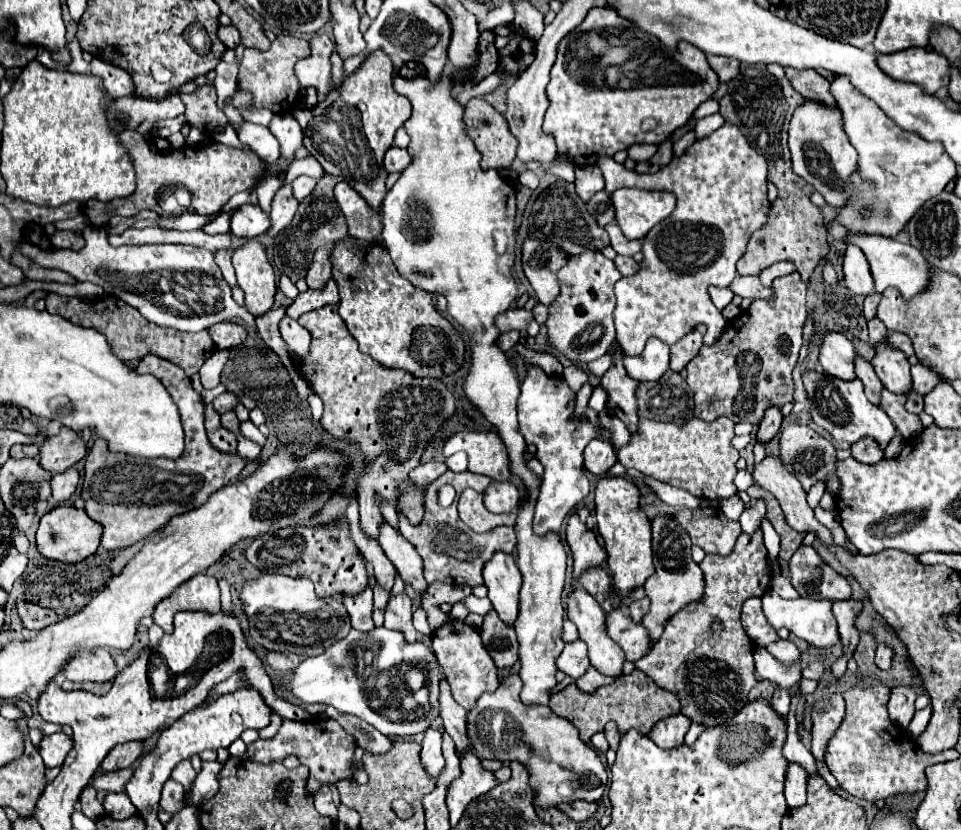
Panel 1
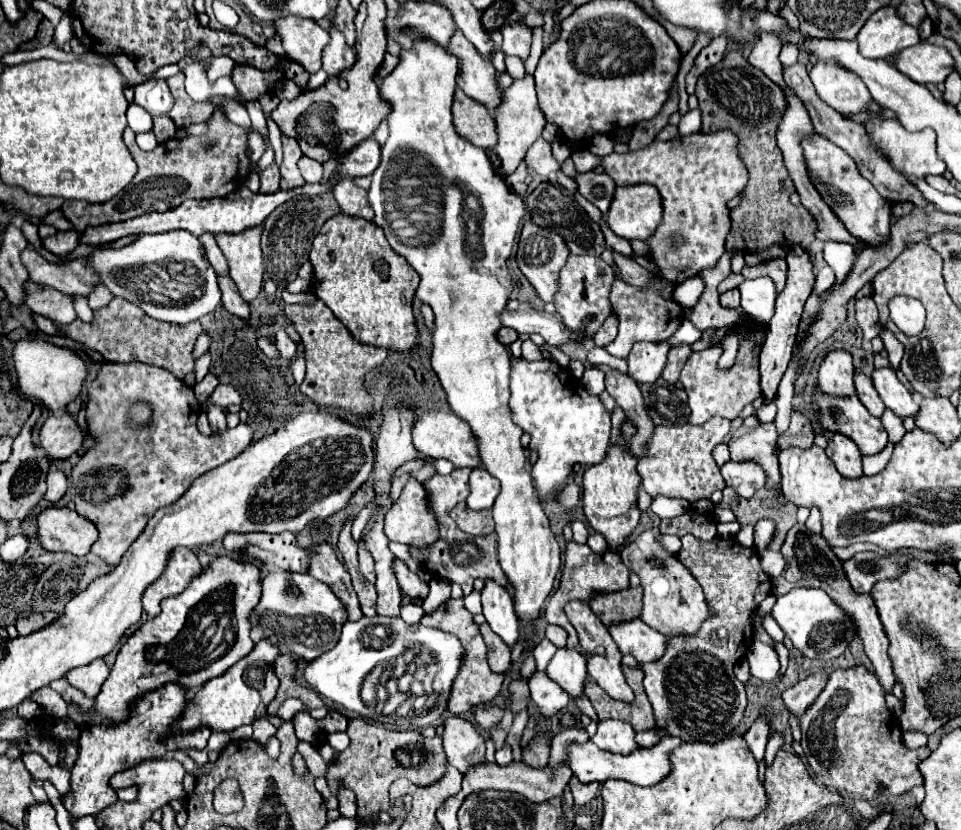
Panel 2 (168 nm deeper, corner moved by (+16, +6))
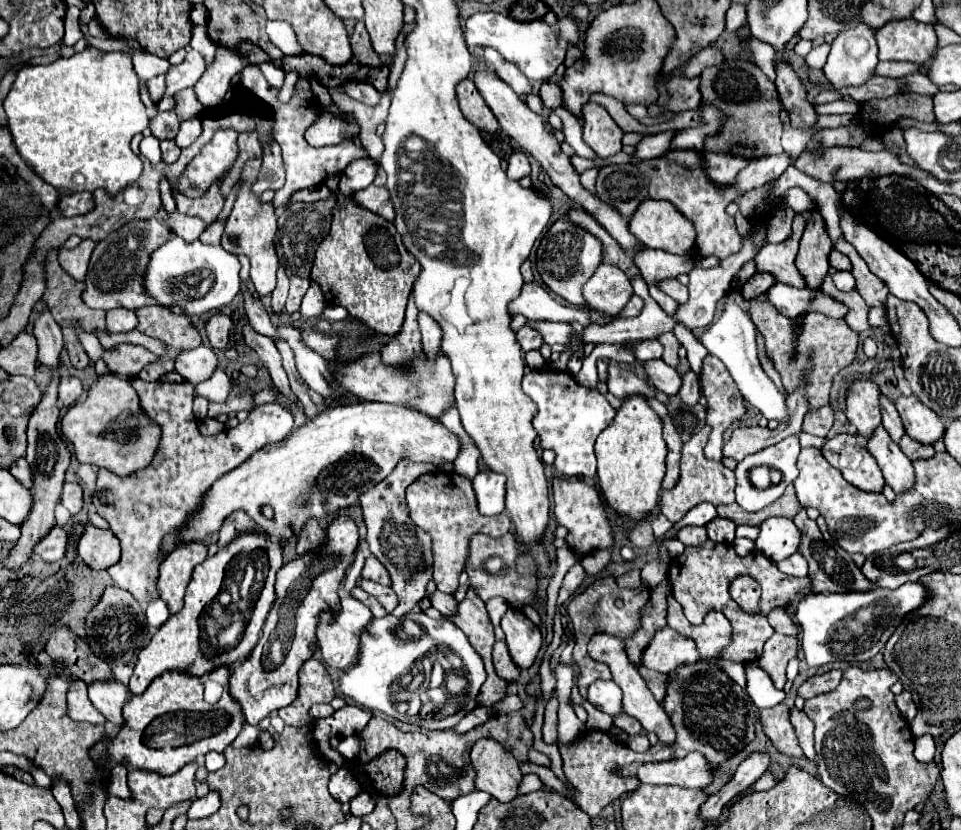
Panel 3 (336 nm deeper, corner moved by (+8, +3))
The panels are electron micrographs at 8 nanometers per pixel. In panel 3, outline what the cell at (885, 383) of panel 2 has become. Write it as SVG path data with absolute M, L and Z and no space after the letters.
M914 395L910 397L896 397L894 405L900 413L900 419L904 423L906 433L922 443L934 443L944 435L944 423L942 419L930 411L930 407L924 407Z

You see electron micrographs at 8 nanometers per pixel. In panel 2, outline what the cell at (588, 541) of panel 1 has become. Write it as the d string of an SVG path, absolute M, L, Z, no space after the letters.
M568 542L568 548L566 548L566 566L564 566L562 582L560 582L560 588L550 598L550 602L546 604L546 614L544 616L546 616L546 620L550 624L562 626L568 632L568 644L566 644L566 648L580 652L576 630L570 624L570 620L566 618L566 614L564 614L564 606L568 602L572 602L572 600L580 600L580 602L588 604L596 594L602 594L602 592L618 592L618 590L626 590L626 588L630 588L628 568L624 566L624 562L620 560L618 554L614 554L610 550L608 550L608 556L606 554L596 554L586 544L582 546L582 544L576 544L576 542Z

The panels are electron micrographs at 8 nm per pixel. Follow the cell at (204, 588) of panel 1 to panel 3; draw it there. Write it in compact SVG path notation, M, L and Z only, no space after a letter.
M186 543L176 547L160 565L158 593L160 599L168 605L170 613L178 613L182 609L182 597L190 583L192 571L198 563L206 559L206 545L202 543Z

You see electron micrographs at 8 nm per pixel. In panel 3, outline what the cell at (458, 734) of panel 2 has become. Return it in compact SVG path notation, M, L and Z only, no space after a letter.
M478 739L470 749L470 763L476 767L476 789L490 793L498 801L514 799L522 779L518 761L494 739Z

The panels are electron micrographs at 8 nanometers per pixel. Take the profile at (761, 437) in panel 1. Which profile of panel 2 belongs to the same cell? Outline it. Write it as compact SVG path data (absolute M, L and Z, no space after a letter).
M792 246L786 254L786 262L788 262L788 282L786 282L786 288L778 294L776 316L768 324L766 342L760 352L760 384L766 394L766 402L770 402L776 396L778 384L788 368L788 362L792 358L792 348L796 342L796 334L798 334L798 324L800 324L800 318L804 312L804 304L806 304L808 296L812 294L814 282L816 282L816 274L814 274L810 256L802 246Z

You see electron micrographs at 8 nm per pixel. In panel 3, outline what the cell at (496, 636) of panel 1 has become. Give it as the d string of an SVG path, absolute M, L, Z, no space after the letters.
M496 641L494 643L494 667L498 677L506 679L506 681L516 681L520 675L520 667L516 667L516 663L512 663L512 657L508 655L508 647L504 641Z

